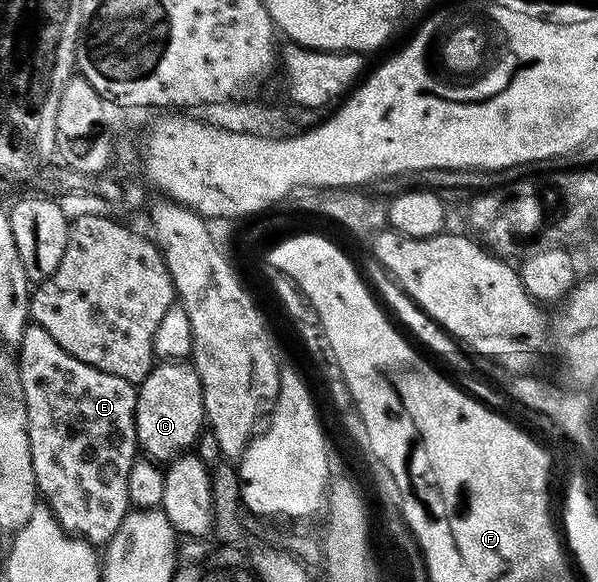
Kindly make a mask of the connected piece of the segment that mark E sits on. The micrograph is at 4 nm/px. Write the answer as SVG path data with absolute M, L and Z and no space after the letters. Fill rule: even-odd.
M34 322L25 327L18 350L18 370L28 418L30 461L34 465L37 492L63 531L85 543L107 545L130 510L126 481L130 481L130 465L134 465L138 458L136 387L122 377L102 373L78 361L78 357L70 357L70 353L66 353L46 329Z

